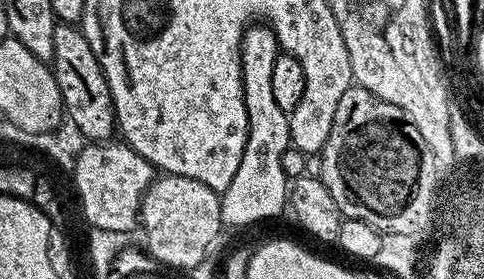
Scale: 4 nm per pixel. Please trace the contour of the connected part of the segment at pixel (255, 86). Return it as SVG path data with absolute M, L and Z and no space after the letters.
M255 22L243 34L241 50L241 82L244 86L245 110L248 112L248 134L241 155L241 164L233 182L221 194L219 205L224 225L247 228L262 220L279 216L289 204L289 177L281 166L285 150L292 147L292 127L289 114L277 106L273 95L273 66L281 51L279 40L266 23Z

